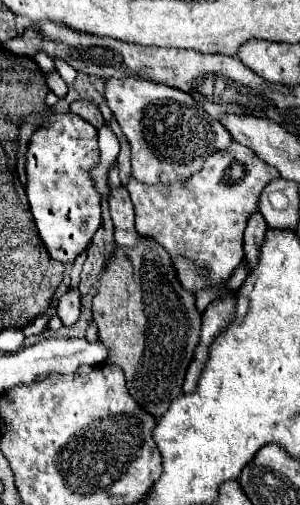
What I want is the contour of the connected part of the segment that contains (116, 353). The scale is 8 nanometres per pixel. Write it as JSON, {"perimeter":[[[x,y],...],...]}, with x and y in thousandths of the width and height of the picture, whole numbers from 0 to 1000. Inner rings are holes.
{"perimeter":[[[473,469],[453,489],[373,485],[367,517],[333,549],[327,576],[307,592],[307,628],[327,644],[333,671],[367,687],[367,719],[387,719],[413,731],[433,782],[520,830],[547,822],[567,794],[607,778],[607,758],[633,715],[647,711],[647,691],[667,675],[673,620],[653,612],[653,588],[640,576],[613,572],[593,556],[573,509],[560,497],[513,477],[507,469]]]}

